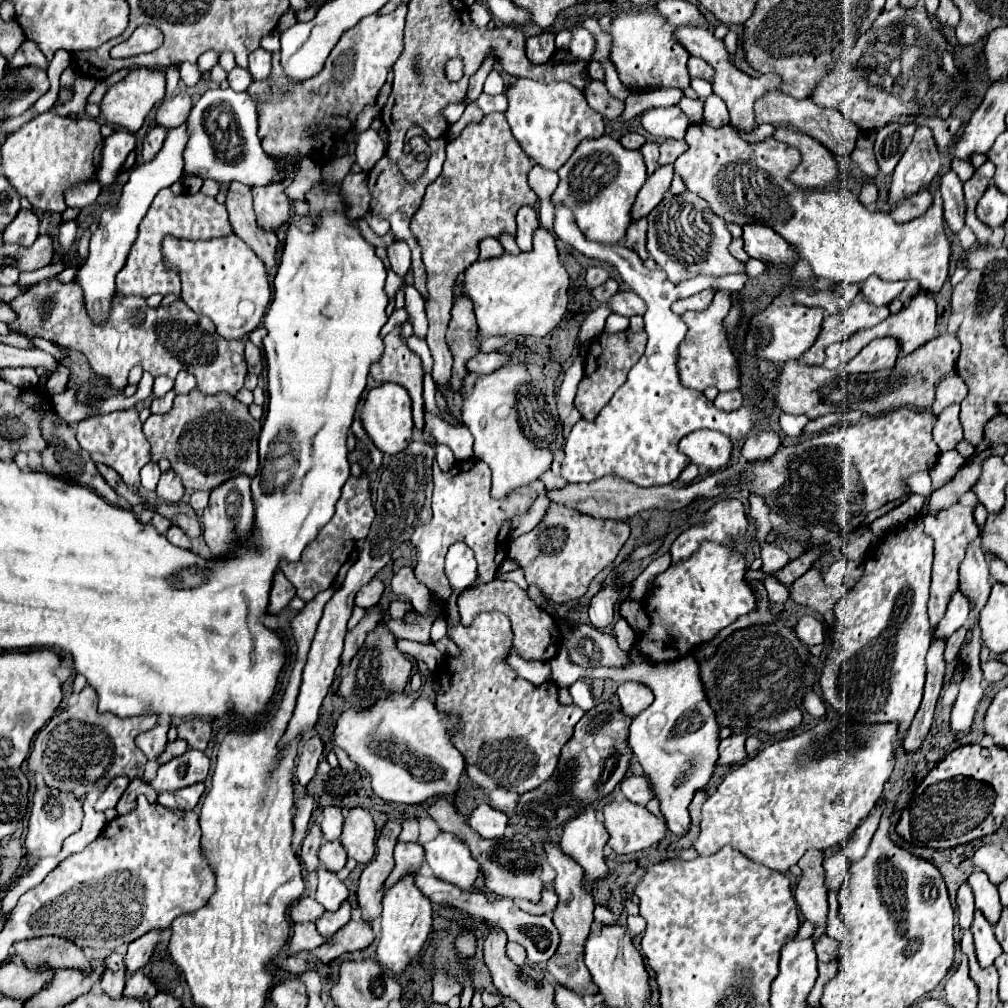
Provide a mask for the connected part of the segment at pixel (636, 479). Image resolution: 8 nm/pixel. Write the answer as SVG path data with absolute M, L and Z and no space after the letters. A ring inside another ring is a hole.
M556 206L554 234L564 244L576 248L584 256L612 264L620 272L622 280L630 286L630 290L642 296L648 304L648 310L644 314L644 330L648 334L646 350L642 358L628 372L628 380L616 390L612 400L598 412L598 416L594 420L580 418L572 426L566 438L562 478L566 478L568 482L594 482L602 476L612 474L638 486L670 484L688 464L686 456L676 456L676 446L682 436L700 428L712 428L732 438L732 444L738 446L738 442L746 434L750 434L756 426L760 426L760 420L768 416L768 412L760 406L760 402L742 406L740 410L734 412L724 412L716 410L716 406L702 392L682 386L678 376L678 348L680 342L686 338L688 326L670 308L670 304L678 298L687 298L705 289L730 290L734 294L740 294L742 286L748 280L746 276L740 274L722 278L696 276L692 280L672 284L664 274L664 270L660 268L648 270L640 260L640 256L628 250L626 246L620 244L606 246L586 240L584 234L578 230L572 212L564 206Z

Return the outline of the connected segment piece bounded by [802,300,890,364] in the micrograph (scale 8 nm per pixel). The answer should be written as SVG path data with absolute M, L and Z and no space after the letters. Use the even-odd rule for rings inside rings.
M866 300L852 302L852 306L844 314L824 318L822 332L820 332L818 340L814 342L814 346L806 350L806 354L802 356L802 362L822 364L826 346L830 346L834 342L844 342L850 338L852 332L856 332L860 328L876 326L878 322L882 322L888 316L890 316L888 308L876 308L876 306L868 304Z

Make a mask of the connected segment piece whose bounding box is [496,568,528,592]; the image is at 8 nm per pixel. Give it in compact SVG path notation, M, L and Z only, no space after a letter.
M512 570L512 572L506 572L506 574L496 574L496 578L498 580L512 580L512 582L516 582L518 586L522 586L522 589L528 590L528 582L526 582L526 578L524 578L524 570Z

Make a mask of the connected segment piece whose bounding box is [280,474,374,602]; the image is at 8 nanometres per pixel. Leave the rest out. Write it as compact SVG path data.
M364 474L360 478L350 476L342 488L340 500L336 502L336 514L332 516L332 520L320 530L318 538L306 546L306 550L302 552L302 558L298 562L290 562L290 564L284 562L284 566L280 566L280 570L296 586L298 596L304 602L312 600L318 592L332 586L340 566L346 562L354 544L358 540L366 538L372 520L374 520L374 506L372 506L372 498L370 498L370 490L368 490L368 478Z

